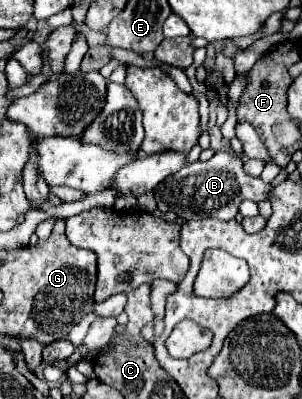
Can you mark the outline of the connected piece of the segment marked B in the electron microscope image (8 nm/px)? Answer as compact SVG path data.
M216 152L206 162L192 162L190 166L184 166L176 174L170 174L156 186L154 196L158 202L160 212L176 212L180 218L192 220L192 218L220 218L220 220L232 220L236 216L238 204L242 200L270 200L272 198L272 186L262 182L262 178L252 178L242 170L242 158L230 152Z

